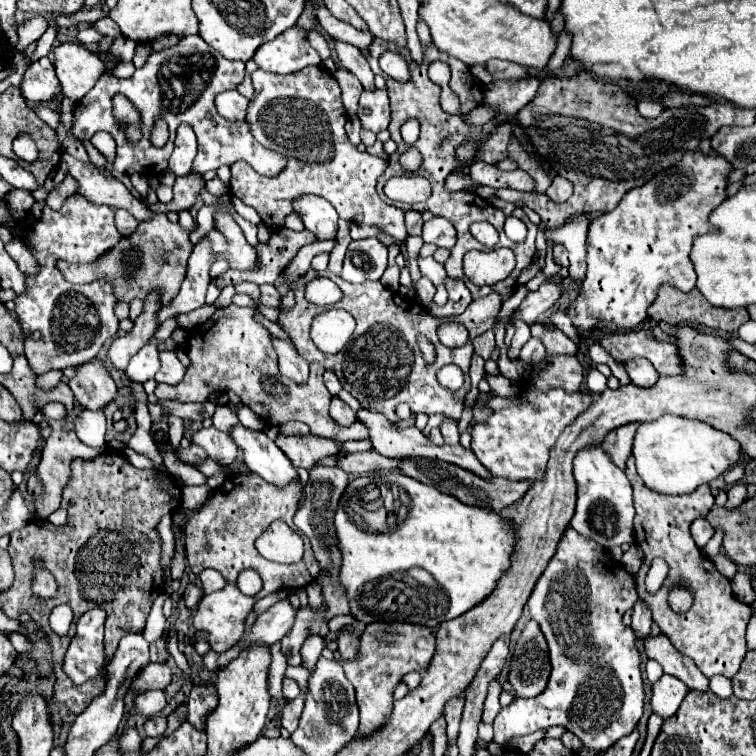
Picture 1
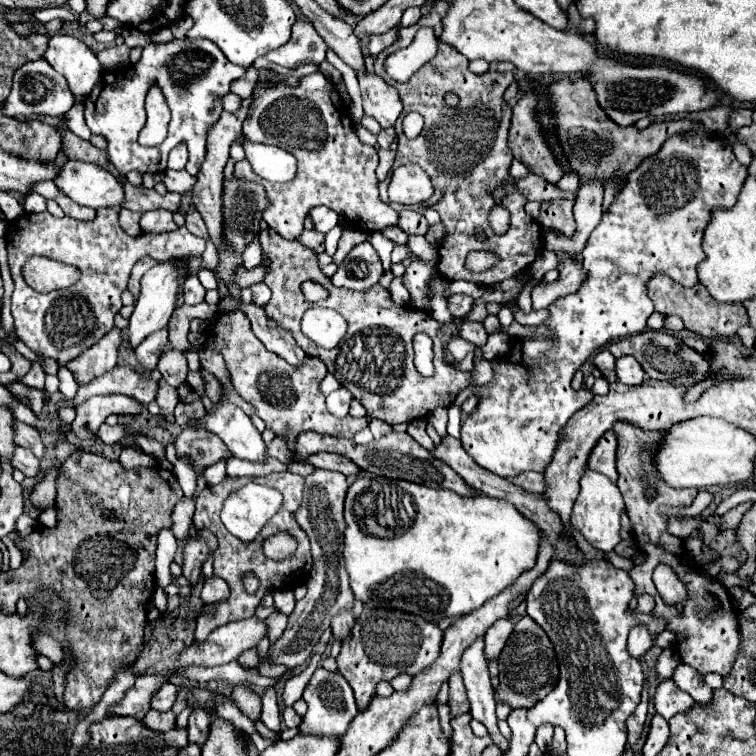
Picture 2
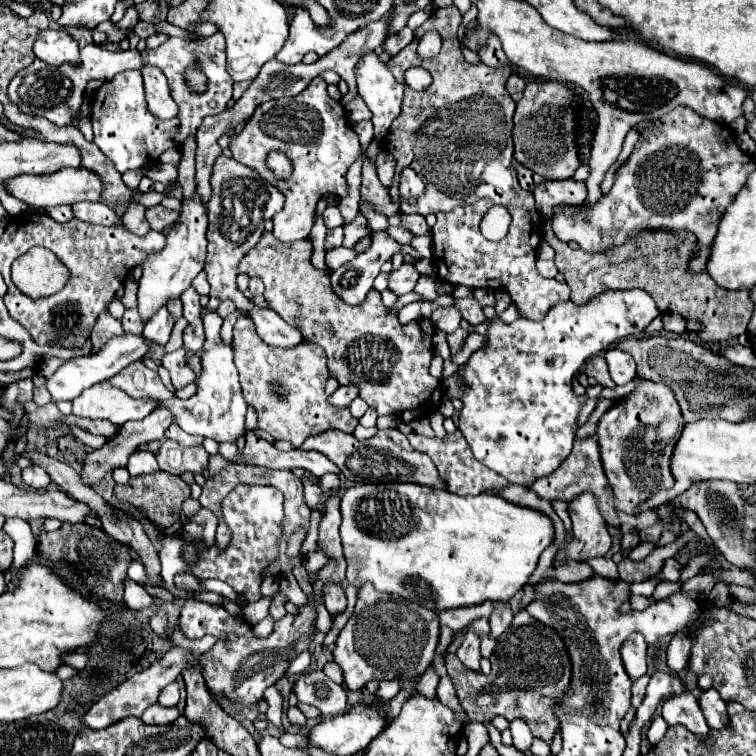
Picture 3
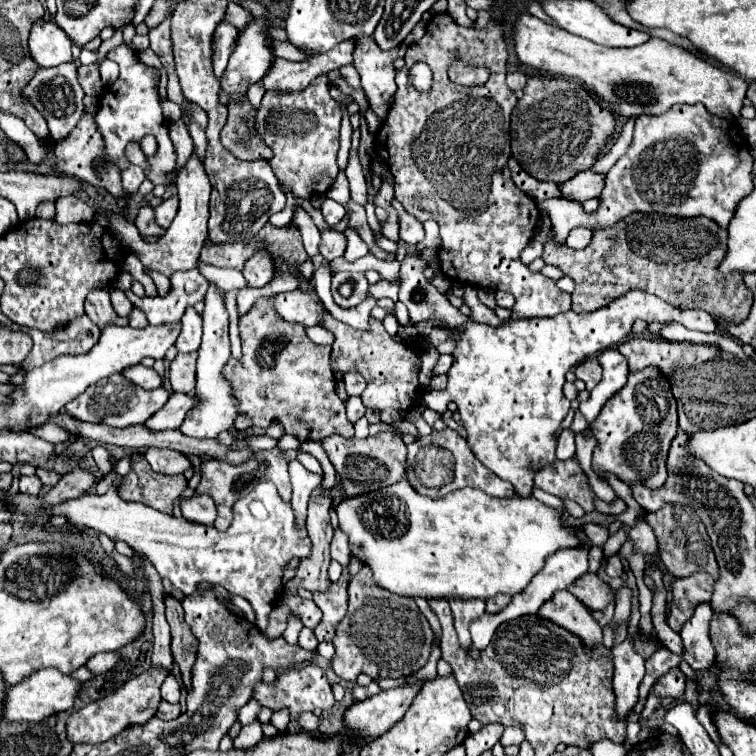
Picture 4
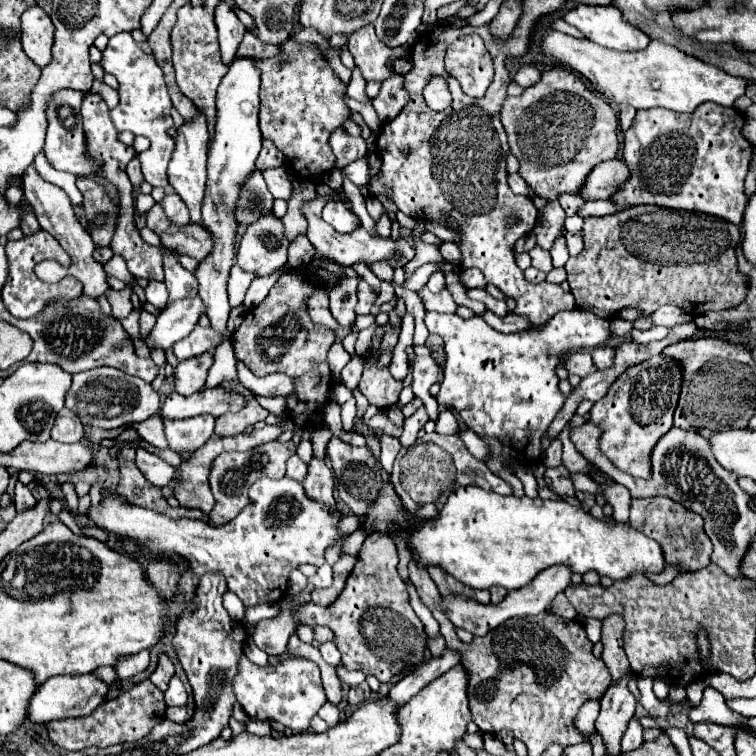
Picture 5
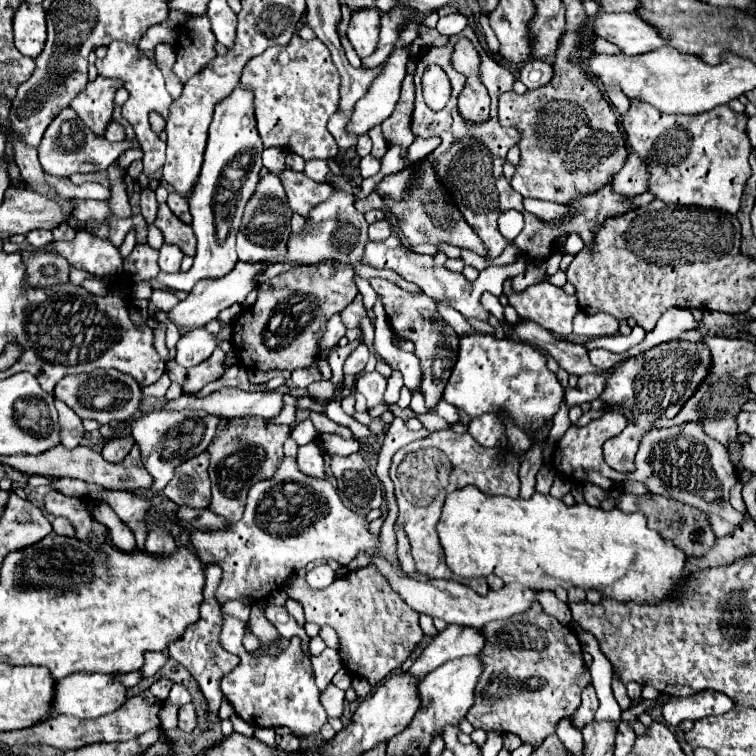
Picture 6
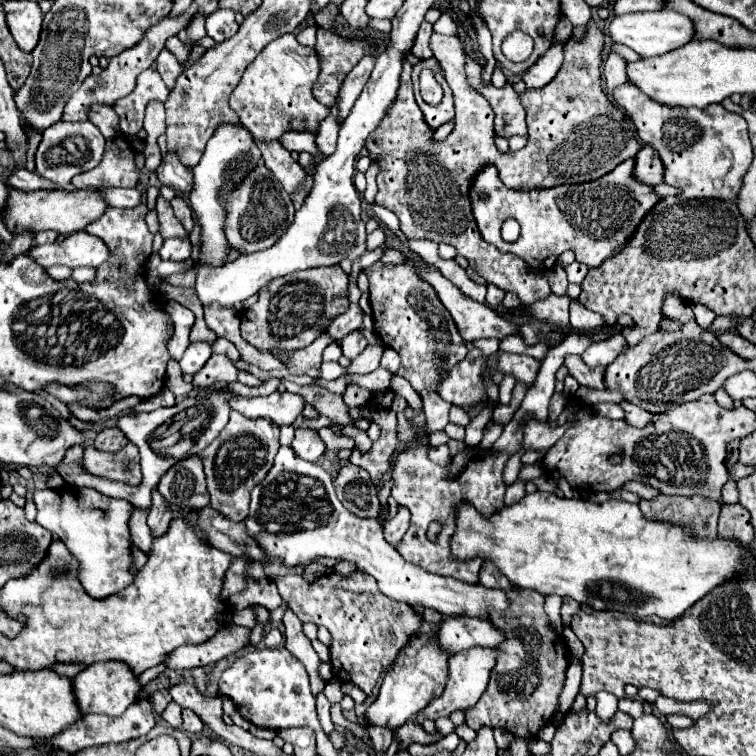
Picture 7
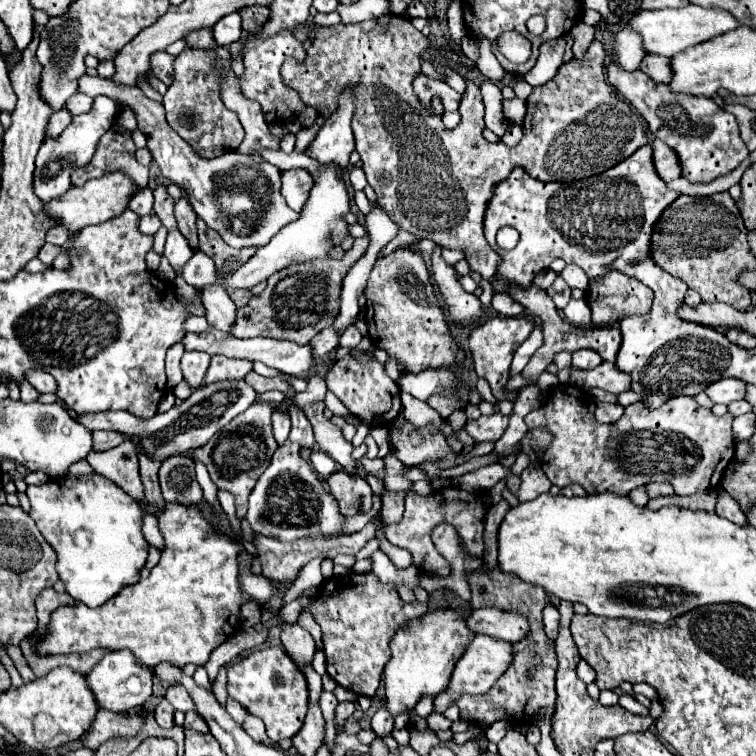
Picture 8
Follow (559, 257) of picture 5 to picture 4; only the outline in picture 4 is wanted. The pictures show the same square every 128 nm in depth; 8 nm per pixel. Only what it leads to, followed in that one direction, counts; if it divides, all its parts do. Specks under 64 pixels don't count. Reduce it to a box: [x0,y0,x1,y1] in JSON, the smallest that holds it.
[538,104,752,244]

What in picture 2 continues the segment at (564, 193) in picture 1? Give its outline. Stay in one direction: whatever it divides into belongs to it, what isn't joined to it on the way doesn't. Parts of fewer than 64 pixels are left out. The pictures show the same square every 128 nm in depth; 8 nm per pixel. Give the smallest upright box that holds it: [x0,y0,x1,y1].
[556,172,580,192]

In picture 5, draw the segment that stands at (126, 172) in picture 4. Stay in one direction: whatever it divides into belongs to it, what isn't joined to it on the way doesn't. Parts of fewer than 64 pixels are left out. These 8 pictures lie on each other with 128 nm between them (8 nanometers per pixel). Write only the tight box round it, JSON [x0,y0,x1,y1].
[128,158,144,188]

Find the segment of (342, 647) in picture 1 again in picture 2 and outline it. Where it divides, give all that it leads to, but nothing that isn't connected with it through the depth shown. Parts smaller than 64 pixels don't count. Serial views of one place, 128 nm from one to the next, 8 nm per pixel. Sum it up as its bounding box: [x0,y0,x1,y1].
[330,610,354,642]

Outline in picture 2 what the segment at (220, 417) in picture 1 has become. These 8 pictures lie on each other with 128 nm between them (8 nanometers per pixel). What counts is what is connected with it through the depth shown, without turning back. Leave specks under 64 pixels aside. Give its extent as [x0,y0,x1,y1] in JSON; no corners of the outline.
[206,376,222,402]

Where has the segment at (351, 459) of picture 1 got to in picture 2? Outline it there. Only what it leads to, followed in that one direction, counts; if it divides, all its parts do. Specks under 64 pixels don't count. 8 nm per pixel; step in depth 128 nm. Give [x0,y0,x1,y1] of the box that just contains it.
[304,452,360,476]

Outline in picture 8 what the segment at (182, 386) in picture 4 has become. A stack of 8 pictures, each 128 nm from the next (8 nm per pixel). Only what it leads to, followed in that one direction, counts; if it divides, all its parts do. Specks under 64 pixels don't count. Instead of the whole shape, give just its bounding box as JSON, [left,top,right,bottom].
[206,356,252,384]

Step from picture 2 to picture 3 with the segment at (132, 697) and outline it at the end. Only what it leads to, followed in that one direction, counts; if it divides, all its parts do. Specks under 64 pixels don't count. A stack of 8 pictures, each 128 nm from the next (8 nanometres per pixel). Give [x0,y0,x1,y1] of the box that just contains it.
[82,648,190,730]

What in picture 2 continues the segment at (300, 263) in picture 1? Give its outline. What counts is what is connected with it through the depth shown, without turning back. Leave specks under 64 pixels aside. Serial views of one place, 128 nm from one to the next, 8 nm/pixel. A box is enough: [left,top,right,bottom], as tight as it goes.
[326,226,342,256]

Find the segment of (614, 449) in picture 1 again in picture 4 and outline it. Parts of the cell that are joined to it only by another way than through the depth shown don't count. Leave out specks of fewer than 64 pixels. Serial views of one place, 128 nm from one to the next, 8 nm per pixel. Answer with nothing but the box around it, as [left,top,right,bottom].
[534,458,596,512]

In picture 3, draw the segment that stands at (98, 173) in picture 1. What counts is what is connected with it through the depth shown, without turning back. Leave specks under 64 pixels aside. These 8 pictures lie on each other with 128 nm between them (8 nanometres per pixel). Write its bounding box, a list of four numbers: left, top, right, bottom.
[6,168,102,210]

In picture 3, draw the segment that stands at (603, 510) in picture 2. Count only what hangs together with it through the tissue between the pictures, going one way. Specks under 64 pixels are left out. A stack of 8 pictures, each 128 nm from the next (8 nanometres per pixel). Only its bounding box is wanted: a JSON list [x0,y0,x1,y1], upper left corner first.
[566,494,612,562]

